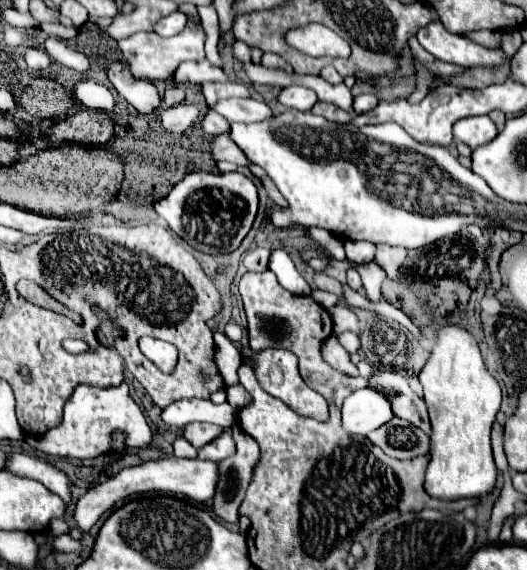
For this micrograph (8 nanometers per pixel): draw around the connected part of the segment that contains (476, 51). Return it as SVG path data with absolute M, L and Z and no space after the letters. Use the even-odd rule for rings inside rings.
M440 21L422 27L416 39L436 59L446 63L456 63L462 67L474 67L474 65L494 67L500 65L504 57L504 53L498 49L486 49L466 37L446 31L446 27Z

